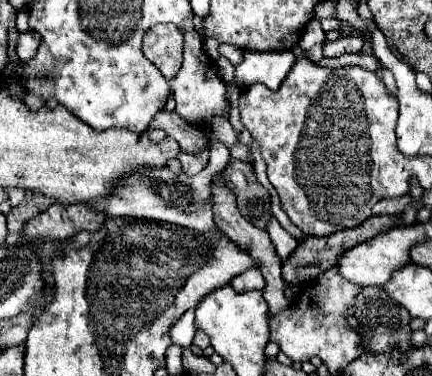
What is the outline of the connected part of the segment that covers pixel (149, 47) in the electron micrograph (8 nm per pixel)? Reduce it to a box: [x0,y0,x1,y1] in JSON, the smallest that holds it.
[143,25,183,77]

